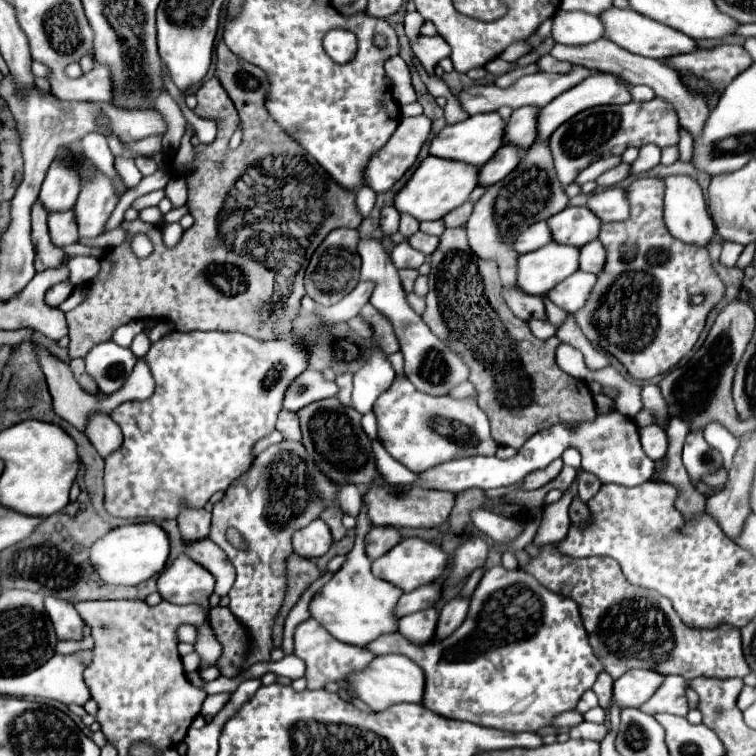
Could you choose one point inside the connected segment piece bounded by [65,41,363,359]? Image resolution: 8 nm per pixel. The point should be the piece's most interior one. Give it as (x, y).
(210, 281)

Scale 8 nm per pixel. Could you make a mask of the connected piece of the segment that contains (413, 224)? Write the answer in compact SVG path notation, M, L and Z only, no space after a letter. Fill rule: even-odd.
M401 215L401 225L399 225L399 231L401 231L401 235L403 237L411 237L413 233L417 233L419 231L419 221L417 219L413 219L411 215Z

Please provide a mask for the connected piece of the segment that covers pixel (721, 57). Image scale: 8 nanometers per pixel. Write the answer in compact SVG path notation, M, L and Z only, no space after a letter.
M719 45L713 49L697 49L689 55L677 55L669 59L669 65L675 71L695 73L701 79L707 79L715 85L717 93L707 97L709 109L715 107L719 93L729 85L735 75L745 71L753 63L751 55L741 45Z

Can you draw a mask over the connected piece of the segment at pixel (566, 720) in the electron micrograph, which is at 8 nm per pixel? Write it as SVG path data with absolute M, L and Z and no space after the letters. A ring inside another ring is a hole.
M565 711L565 715L559 715L557 721L553 721L555 727L567 727L567 725L577 725L583 721L583 715L579 715L577 711Z

